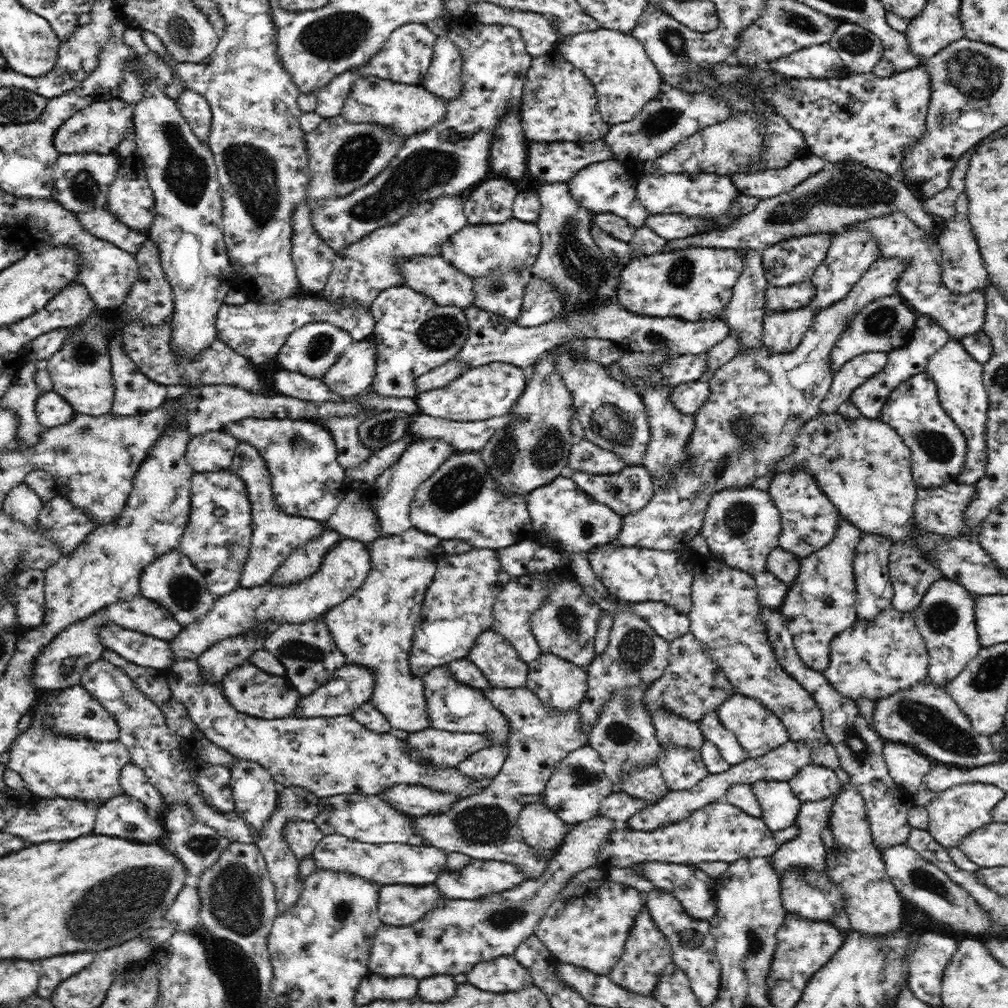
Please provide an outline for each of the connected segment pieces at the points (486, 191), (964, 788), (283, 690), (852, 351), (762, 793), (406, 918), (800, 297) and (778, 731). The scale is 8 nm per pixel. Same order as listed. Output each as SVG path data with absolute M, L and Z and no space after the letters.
M494 175L476 185L465 201L464 212L469 224L503 224L513 217L513 204L520 188L514 186L516 182L500 178L500 176L496 176L496 178L492 178L492 176Z
M982 782L960 783L938 793L925 807L929 814L928 832L946 848L957 847L958 842L975 828L992 822L992 809L1004 798L1006 792L994 784Z
M249 660L229 673L222 679L224 697L239 710L252 717L260 719L288 719L294 716L302 696L298 689L288 680L285 675L273 675L253 665Z
M898 295L879 298L858 309L846 324L831 348L829 360L831 372L838 372L848 360L866 352L890 353L900 348L911 335L915 325L913 309Z
M770 780L752 785L763 819L772 832L796 825L801 800L792 792L788 781Z
M408 884L381 885L377 898L377 911L381 922L389 925L409 925L417 921L424 913L435 907L438 901L446 899L439 894L436 886L408 886Z
M808 282L790 284L790 286L767 287L765 311L781 311L782 309L797 309L808 306L815 300L816 288Z
M734 692L732 696L728 697L728 700L724 700L724 703L720 704L717 709L717 716L721 721L722 727L734 733L739 744L750 758L764 756L772 749L790 742L788 733L786 733L784 724L780 719L771 711L768 711L760 701L742 693Z

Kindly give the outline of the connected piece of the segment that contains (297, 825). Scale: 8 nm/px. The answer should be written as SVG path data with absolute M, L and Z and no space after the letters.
M288 818L281 831L284 841L294 851L298 860L311 855L325 836L314 820Z

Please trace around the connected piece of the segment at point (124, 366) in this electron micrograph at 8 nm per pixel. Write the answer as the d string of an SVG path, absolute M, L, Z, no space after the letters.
M119 339L111 341L109 352L115 388L110 412L118 416L141 415L168 400L166 385L152 384L126 352L120 351Z

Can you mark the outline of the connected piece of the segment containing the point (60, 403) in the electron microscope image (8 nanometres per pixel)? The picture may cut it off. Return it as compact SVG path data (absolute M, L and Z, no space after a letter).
M54 390L39 395L35 406L39 423L48 429L59 424L66 424L72 420L75 413L72 405Z

